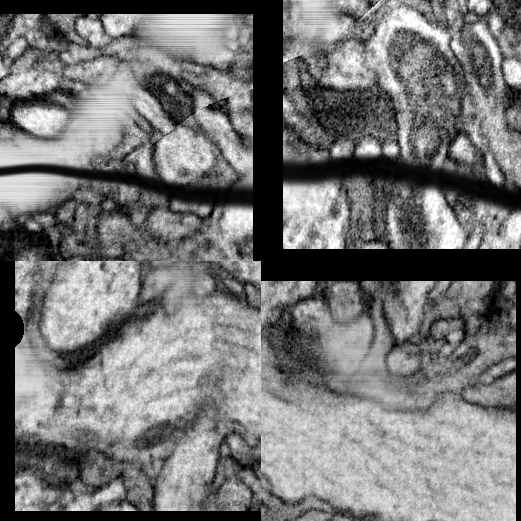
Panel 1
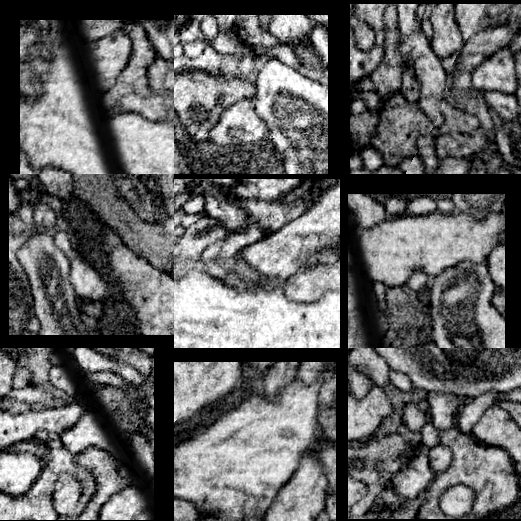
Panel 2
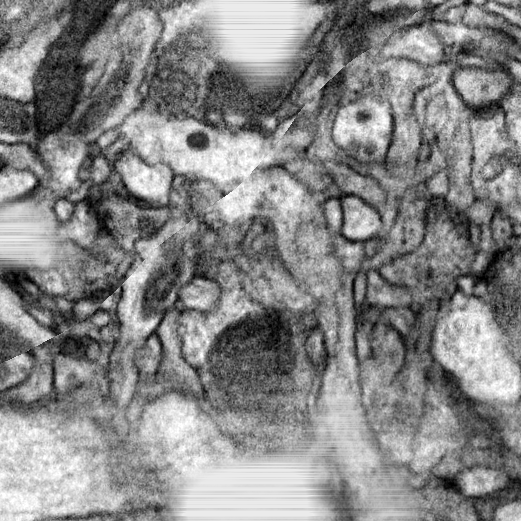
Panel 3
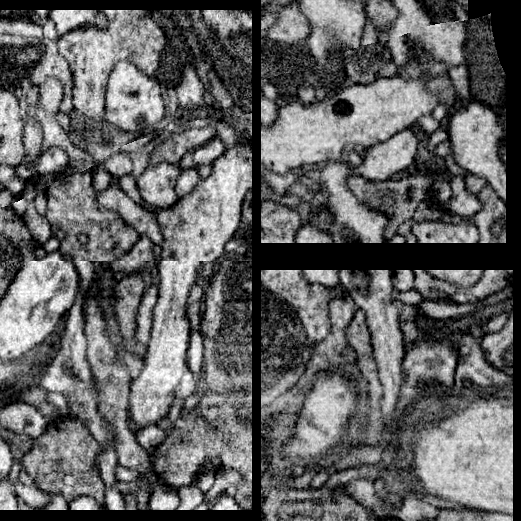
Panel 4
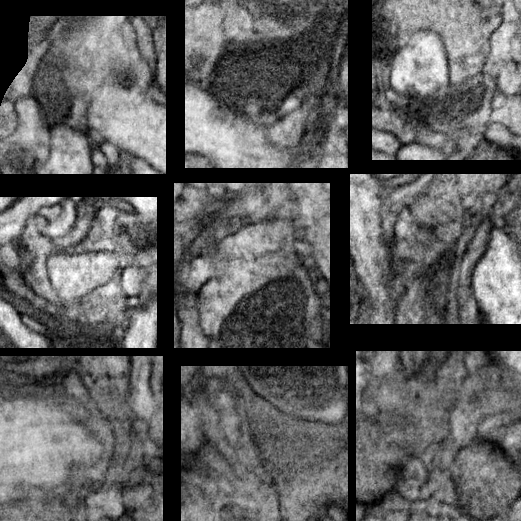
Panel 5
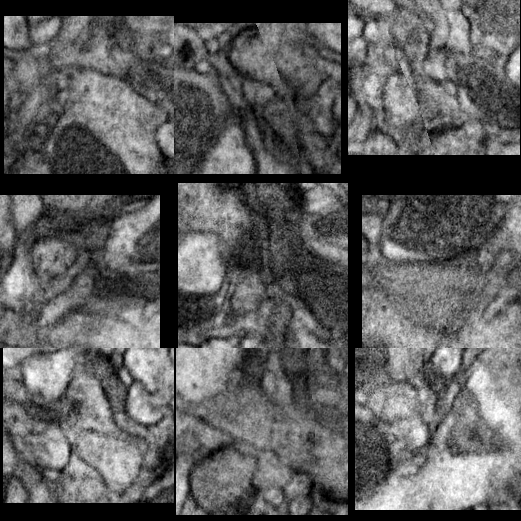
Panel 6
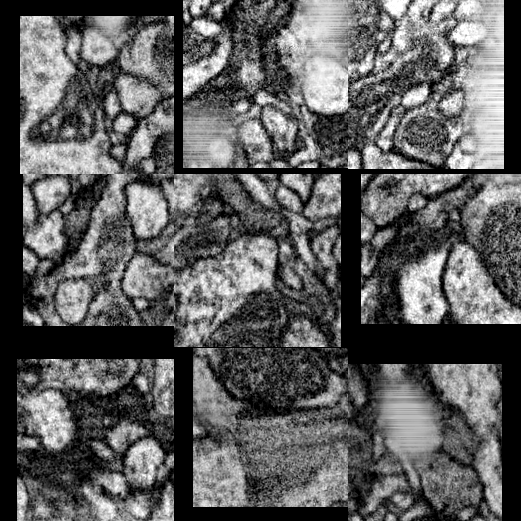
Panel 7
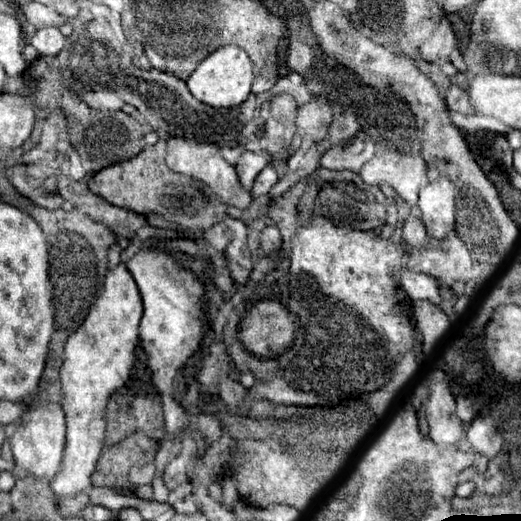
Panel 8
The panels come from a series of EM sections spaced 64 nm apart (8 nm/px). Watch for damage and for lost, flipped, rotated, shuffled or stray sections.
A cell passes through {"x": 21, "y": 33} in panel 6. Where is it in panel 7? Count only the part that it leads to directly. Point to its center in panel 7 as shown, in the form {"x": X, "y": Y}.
{"x": 330, "y": 194}

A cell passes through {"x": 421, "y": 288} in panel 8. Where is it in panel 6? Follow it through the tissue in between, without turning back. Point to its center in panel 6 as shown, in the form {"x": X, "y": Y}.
{"x": 172, "y": 137}

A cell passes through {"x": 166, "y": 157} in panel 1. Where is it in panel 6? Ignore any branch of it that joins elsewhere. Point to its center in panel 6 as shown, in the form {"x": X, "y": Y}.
{"x": 196, "y": 268}

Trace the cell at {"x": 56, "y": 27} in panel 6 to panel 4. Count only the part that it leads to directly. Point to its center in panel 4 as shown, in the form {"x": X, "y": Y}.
{"x": 188, "y": 182}

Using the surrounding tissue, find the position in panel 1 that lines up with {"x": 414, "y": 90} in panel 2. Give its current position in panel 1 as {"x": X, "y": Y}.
{"x": 121, "y": 194}

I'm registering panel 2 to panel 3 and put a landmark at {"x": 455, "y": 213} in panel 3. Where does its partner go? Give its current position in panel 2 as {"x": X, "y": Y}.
{"x": 391, "y": 85}

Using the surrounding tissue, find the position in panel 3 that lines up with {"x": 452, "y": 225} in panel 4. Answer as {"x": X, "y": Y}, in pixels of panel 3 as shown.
{"x": 83, "y": 250}

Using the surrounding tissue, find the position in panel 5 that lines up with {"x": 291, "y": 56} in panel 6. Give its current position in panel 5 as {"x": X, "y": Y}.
{"x": 442, "y": 186}

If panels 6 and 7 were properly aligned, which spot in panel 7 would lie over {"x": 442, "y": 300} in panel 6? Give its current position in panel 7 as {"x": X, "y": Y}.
{"x": 276, "y": 450}

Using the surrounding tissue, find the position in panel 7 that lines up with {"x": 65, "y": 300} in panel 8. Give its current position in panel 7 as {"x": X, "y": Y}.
{"x": 516, "y": 272}

